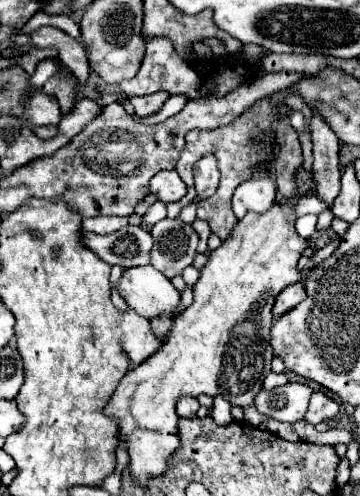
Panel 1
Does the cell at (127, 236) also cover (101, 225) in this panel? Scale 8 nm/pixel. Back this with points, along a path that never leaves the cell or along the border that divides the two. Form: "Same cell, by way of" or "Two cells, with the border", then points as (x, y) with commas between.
Two cells, with the border (83, 231), (96, 233), (97, 235), (110, 235), (110, 233), (116, 233), (122, 227), (129, 225)

